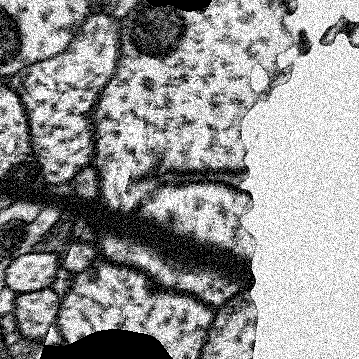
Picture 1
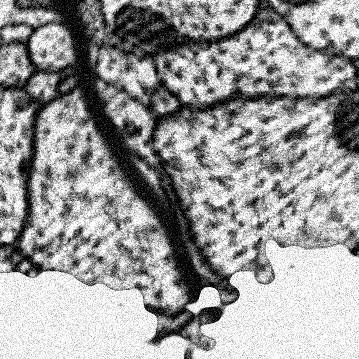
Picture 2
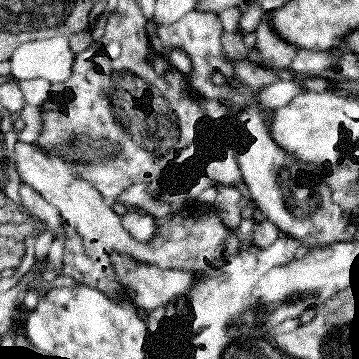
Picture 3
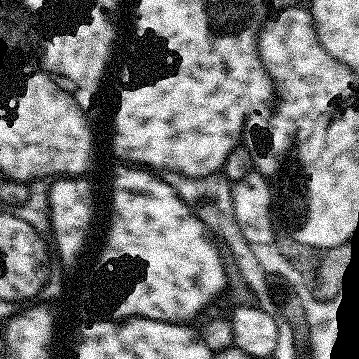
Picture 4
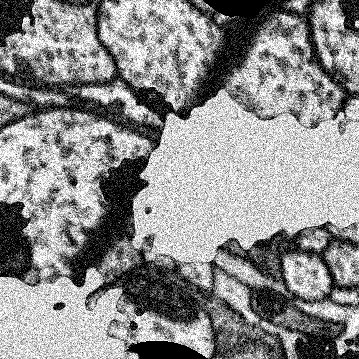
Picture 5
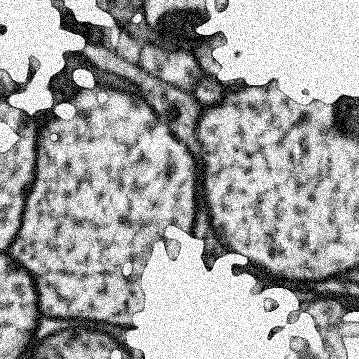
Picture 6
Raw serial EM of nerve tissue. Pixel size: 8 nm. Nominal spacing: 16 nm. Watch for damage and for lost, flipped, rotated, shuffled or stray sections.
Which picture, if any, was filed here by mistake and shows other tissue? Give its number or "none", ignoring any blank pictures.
3

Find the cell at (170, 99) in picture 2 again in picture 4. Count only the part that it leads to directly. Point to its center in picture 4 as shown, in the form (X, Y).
(238, 163)

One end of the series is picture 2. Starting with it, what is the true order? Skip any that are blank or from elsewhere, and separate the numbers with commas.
2, 1, 5, 6, 4

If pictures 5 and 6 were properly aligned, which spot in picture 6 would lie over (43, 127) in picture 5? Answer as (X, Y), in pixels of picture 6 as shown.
(327, 262)

